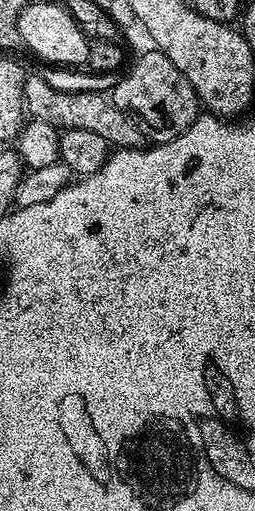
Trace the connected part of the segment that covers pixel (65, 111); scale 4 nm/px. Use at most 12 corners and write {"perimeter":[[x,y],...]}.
{"perimeter":[[26,75],[25,111],[58,130],[95,130],[114,149],[145,136],[108,95]]}

